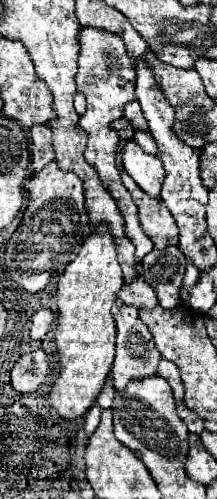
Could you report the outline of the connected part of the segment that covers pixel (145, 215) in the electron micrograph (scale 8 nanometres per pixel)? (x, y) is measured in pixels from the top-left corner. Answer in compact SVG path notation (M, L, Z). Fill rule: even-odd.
M120 139L118 143L118 153L116 153L116 165L120 171L120 177L124 181L124 187L130 191L136 207L138 207L138 217L140 217L140 225L144 229L144 233L152 239L154 245L158 245L160 249L166 245L178 245L178 225L172 217L172 213L168 213L168 207L162 207L158 199L148 197L138 185L136 181L126 173L124 165L122 165L122 153L128 141Z

